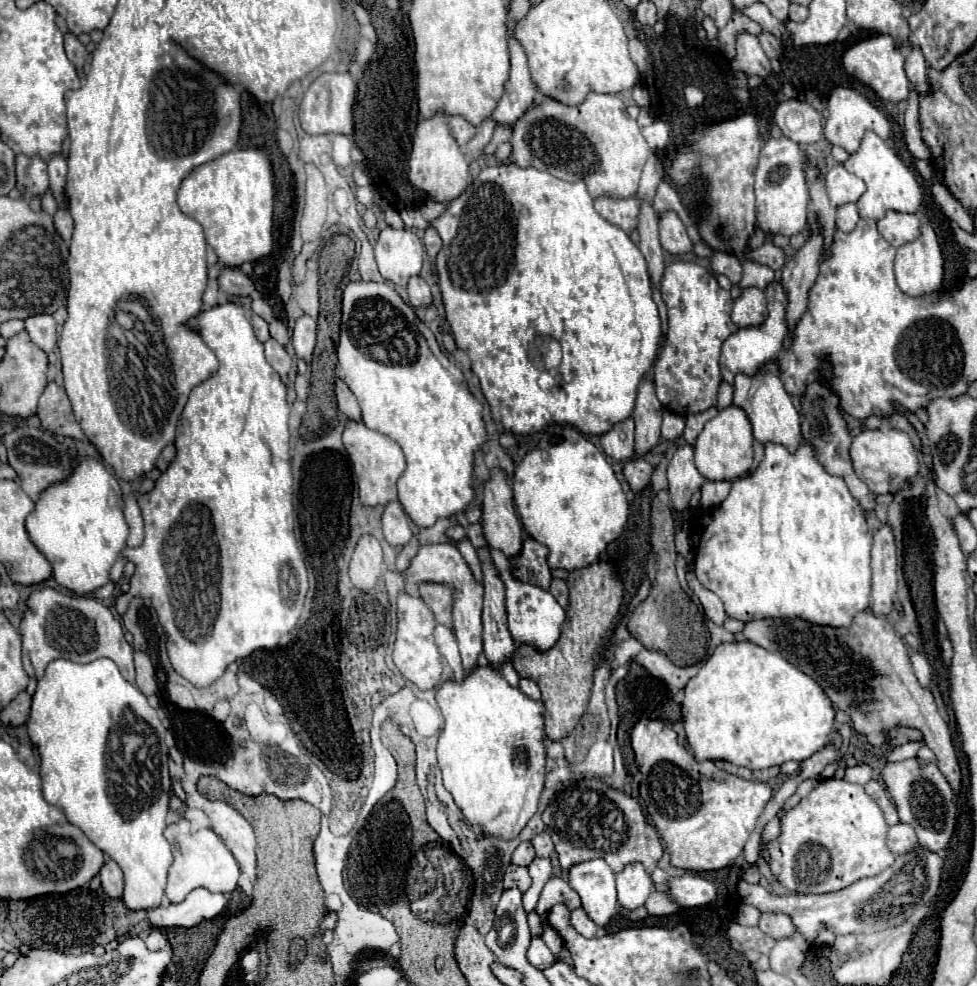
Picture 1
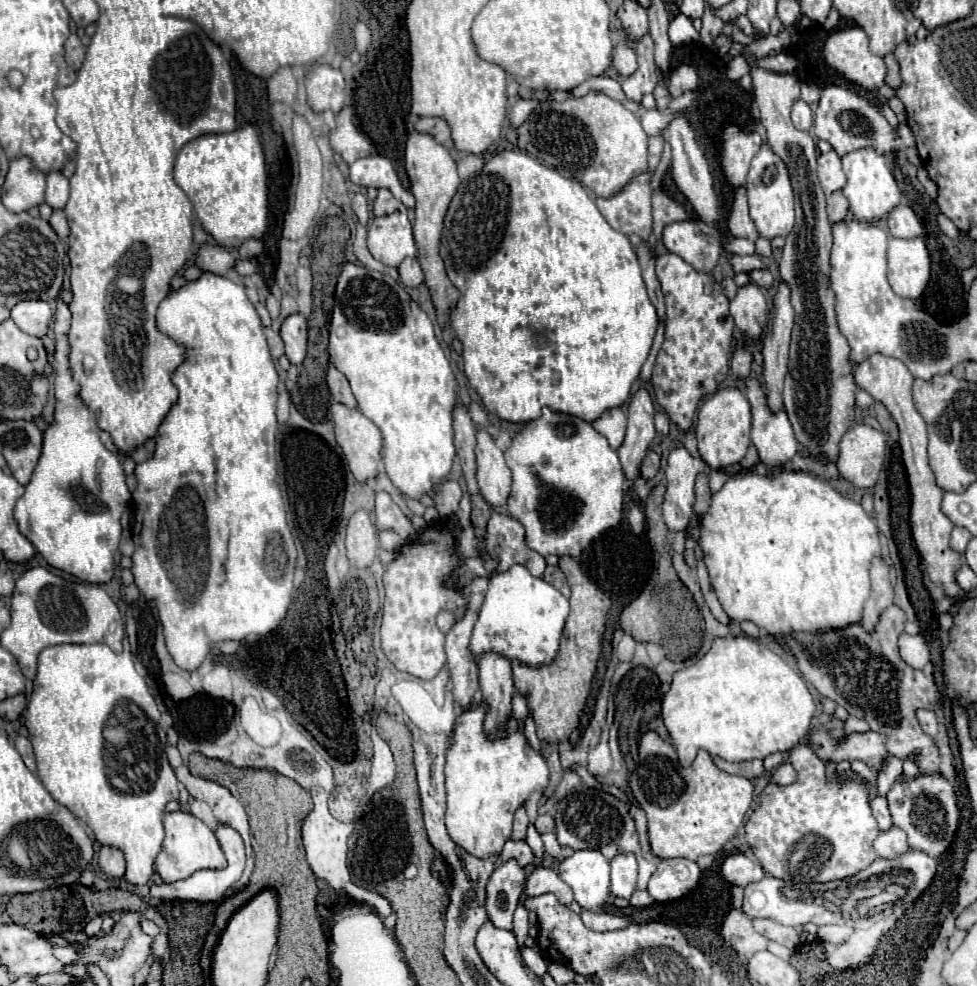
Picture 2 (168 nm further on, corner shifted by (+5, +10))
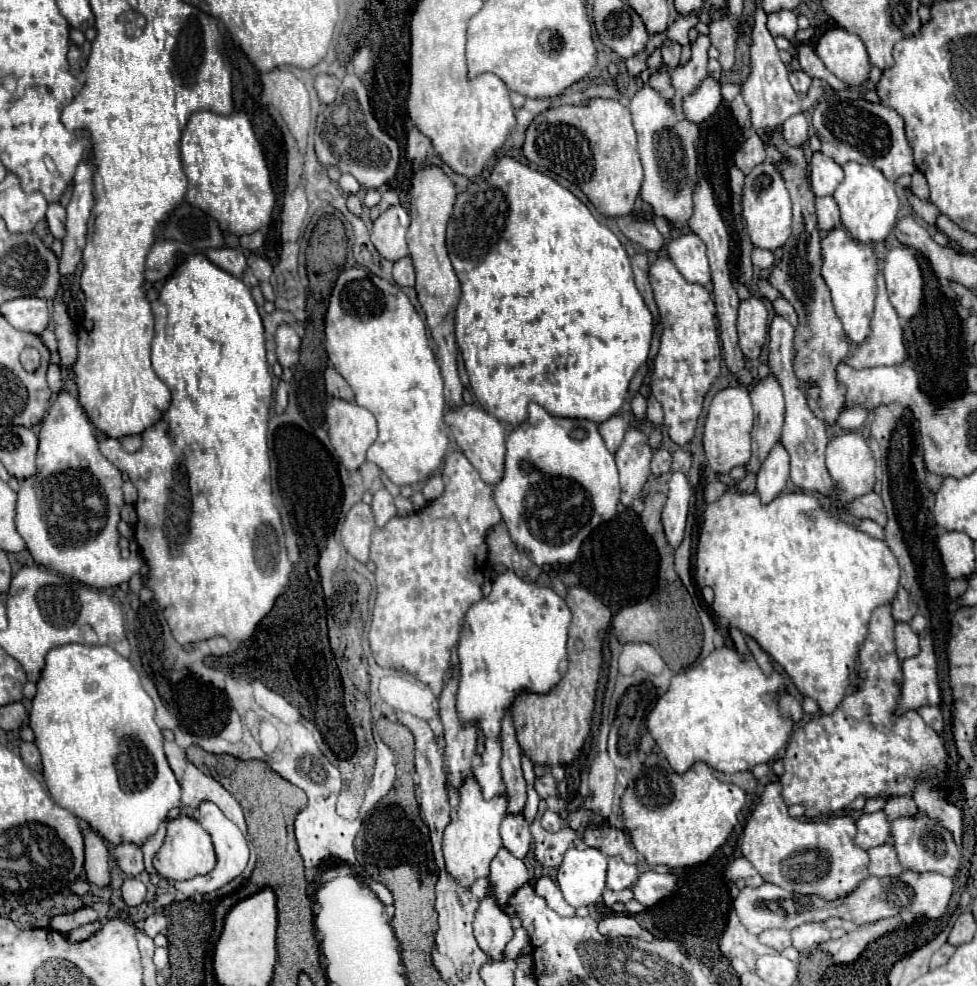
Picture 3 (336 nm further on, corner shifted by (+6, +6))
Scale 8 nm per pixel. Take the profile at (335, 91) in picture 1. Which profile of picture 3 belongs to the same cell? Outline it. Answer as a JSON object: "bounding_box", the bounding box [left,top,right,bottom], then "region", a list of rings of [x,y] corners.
{"bounding_box":[315,74,339,104],"region":[[[321,74],[321,76],[317,78],[315,86],[317,86],[317,94],[319,94],[321,102],[329,104],[329,102],[333,102],[333,98],[335,98],[335,94],[337,94],[337,86],[339,86],[339,80],[337,80],[335,76],[329,76],[329,74]]]}

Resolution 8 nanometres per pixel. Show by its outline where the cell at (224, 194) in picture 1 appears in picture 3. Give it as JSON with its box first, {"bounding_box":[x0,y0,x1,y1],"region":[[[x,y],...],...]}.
{"bounding_box":[181,110,275,234],"region":[[[199,110],[191,114],[183,136],[181,136],[181,160],[183,170],[187,176],[187,194],[185,200],[207,214],[213,214],[217,222],[221,222],[221,230],[229,234],[251,234],[271,222],[271,212],[275,206],[275,192],[271,186],[269,168],[263,156],[263,148],[255,138],[255,132],[251,128],[251,122],[245,112],[233,112],[233,114],[215,114],[209,110]]]}

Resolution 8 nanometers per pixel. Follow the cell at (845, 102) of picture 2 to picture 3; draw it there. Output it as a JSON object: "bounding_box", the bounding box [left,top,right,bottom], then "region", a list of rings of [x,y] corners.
{"bounding_box":[813,96,913,180],"region":[[[835,96],[823,98],[813,110],[813,126],[821,140],[821,152],[833,158],[839,166],[847,162],[859,162],[875,166],[883,172],[885,178],[897,180],[903,174],[913,174],[913,150],[907,144],[903,118],[883,106],[867,100],[839,100]]]}

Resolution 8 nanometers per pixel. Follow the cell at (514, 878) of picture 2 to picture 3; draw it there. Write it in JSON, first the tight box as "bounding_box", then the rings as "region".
{"bounding_box":[489,848,529,906],"region":[[[501,848],[497,856],[491,862],[491,874],[489,874],[493,894],[497,894],[497,902],[505,906],[505,898],[517,890],[517,886],[523,886],[529,876],[523,860],[515,858],[507,848]]]}

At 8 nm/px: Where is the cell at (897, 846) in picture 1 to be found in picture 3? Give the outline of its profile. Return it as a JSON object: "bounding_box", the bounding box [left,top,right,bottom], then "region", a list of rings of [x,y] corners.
{"bounding_box":[867,842,903,878],"region":[[[887,842],[883,846],[867,850],[867,854],[869,854],[869,874],[871,876],[897,878],[903,872],[901,864],[897,862],[897,854],[895,854],[893,844]]]}

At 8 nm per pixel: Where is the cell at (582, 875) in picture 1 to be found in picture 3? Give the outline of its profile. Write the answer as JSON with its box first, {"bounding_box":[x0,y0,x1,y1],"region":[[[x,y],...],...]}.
{"bounding_box":[557,848,607,908],"region":[[[569,848],[559,866],[557,884],[565,900],[579,908],[601,902],[605,890],[607,856],[597,848]]]}

